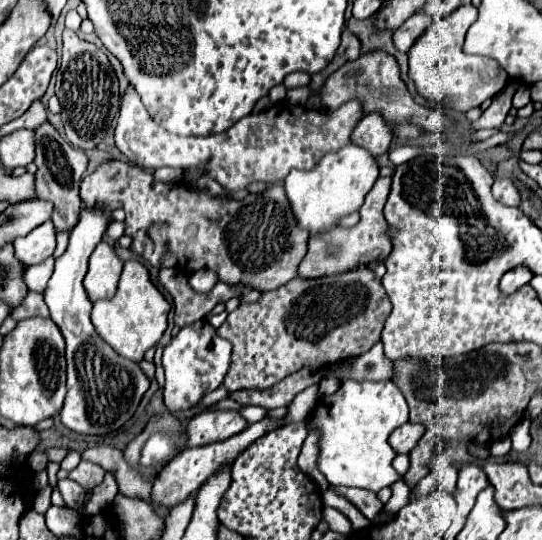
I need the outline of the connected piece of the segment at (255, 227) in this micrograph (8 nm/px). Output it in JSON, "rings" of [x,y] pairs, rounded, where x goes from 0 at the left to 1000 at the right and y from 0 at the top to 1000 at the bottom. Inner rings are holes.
{"rings":[[[194,298],[168,324],[149,335],[149,369],[172,383],[194,383],[197,391],[227,387],[231,391],[231,435],[245,443],[242,465],[260,472],[282,494],[301,494],[304,472],[327,476],[327,498],[341,502],[341,509],[367,498],[389,498],[400,506],[411,524],[452,524],[463,535],[511,535],[530,520],[548,513],[548,494],[566,465],[570,431],[552,424],[541,394],[533,391],[533,372],[526,365],[522,343],[496,343],[482,361],[459,361],[448,372],[408,372],[404,365],[386,365],[378,357],[338,346],[334,339],[286,339],[279,317],[264,317],[242,302],[227,298]],[[360,413],[367,420],[363,435],[349,443],[341,435],[341,420]]]}

